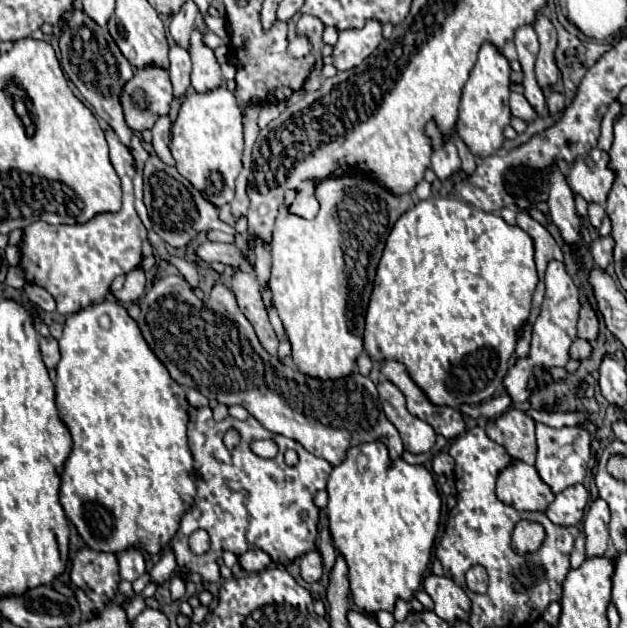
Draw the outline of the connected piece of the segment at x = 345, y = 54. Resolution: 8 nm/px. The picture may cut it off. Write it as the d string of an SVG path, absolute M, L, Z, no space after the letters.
M370 20L360 30L342 32L332 52L336 70L352 70L362 64L382 42L382 26L376 20Z

